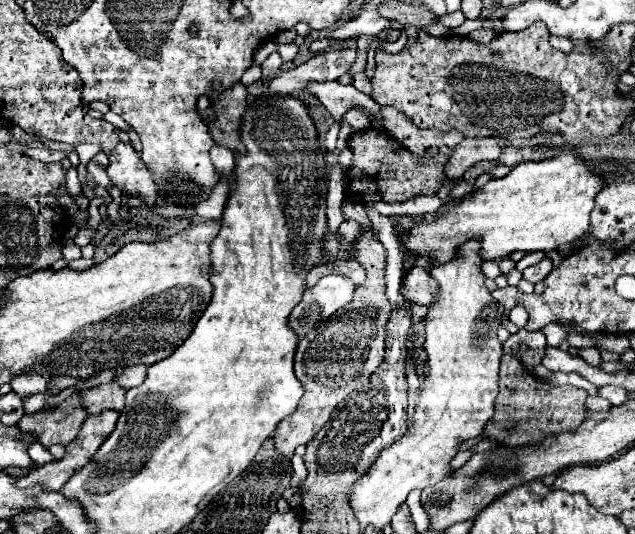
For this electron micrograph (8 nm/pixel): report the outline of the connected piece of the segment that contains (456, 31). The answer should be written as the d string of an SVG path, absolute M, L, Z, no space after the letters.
M483 19L466 20L462 25L451 30L451 35L467 36L470 32L480 29Z

